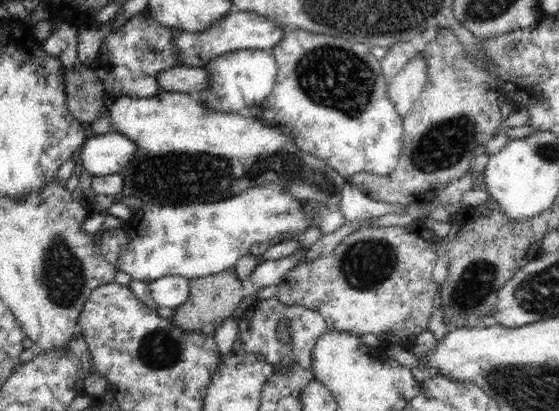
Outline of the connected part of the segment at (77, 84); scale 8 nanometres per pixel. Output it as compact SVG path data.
M80 65L75 70L64 71L66 82L66 106L72 112L72 116L81 122L91 123L97 119L99 112L104 109L104 84L103 79L97 76L97 72L92 67Z

